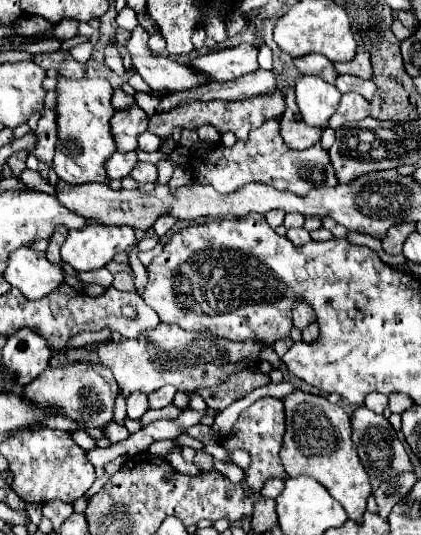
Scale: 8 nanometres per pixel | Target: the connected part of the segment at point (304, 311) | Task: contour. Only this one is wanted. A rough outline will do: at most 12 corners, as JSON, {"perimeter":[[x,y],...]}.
{"perimeter":[[302,299],[292,307],[292,321],[298,329],[312,323],[312,307]]}

